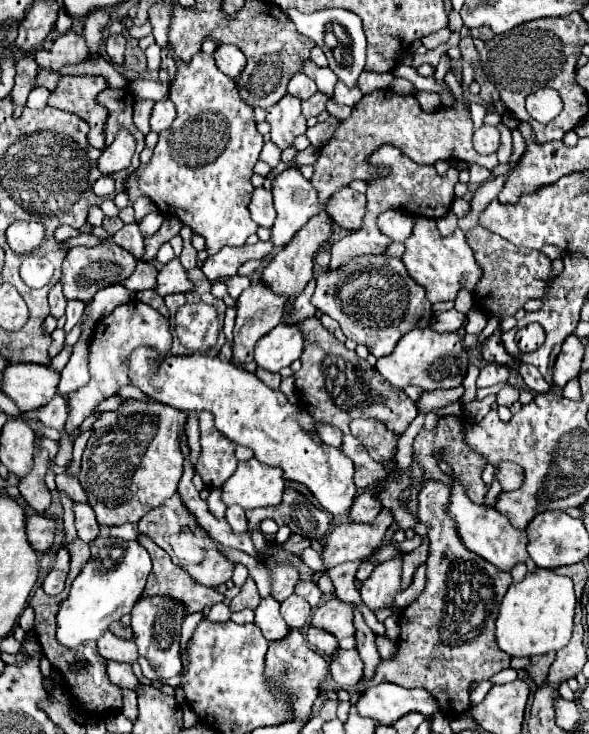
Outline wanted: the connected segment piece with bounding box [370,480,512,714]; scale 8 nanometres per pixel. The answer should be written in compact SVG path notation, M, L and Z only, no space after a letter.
M430 480L424 490L418 494L418 518L422 524L428 524L428 538L430 538L430 554L426 560L428 566L428 582L424 592L402 610L400 614L400 638L398 638L398 652L392 660L382 660L376 676L370 680L370 686L380 682L394 682L402 688L424 688L428 690L434 700L438 702L444 714L464 714L470 710L470 686L474 682L488 680L496 672L510 666L510 656L502 652L494 640L494 622L500 610L500 602L512 584L512 574L494 568L488 560L474 556L468 548L464 548L462 540L458 540L458 528L454 518L444 510L450 504L450 488L442 482Z

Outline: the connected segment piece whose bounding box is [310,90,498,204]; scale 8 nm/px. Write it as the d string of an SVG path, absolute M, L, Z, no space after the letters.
M378 90L378 92L366 94L352 108L352 116L340 124L340 128L336 130L336 134L332 136L332 140L326 146L322 146L320 158L314 164L314 176L310 178L312 186L318 190L320 200L326 204L328 198L340 186L348 186L352 180L358 180L360 178L360 180L368 182L370 178L374 178L374 176L370 176L370 170L366 168L364 160L366 160L366 156L370 156L382 144L394 144L394 146L398 146L402 150L402 154L406 154L408 158L412 158L418 164L434 164L438 160L464 160L464 162L480 164L480 166L484 166L488 170L494 170L498 166L496 154L480 156L472 148L472 120L470 120L470 114L468 114L468 110L464 106L454 104L452 108L440 108L436 112L424 112L414 96L398 96L398 94L390 92L390 90Z

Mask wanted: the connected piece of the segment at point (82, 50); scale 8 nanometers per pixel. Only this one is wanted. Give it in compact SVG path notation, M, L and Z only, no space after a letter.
M72 30L58 36L50 52L44 48L38 48L34 52L34 60L38 62L38 66L46 70L60 70L66 64L80 64L86 58L88 58L86 40L82 34L76 34Z

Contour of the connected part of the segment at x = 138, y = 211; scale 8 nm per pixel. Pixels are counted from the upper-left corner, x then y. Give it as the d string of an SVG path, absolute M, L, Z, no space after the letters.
M140 196L134 203L133 209L135 212L136 222L139 223L146 214L153 212L155 210L155 205L150 200L150 198Z

